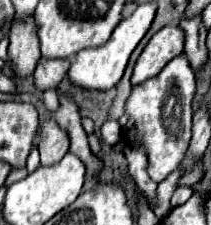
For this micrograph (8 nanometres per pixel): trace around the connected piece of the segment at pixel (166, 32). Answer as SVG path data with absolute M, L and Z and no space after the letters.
M165 26L161 28L145 46L145 50L141 52L135 68L133 68L133 76L131 76L131 84L137 86L153 76L157 76L165 62L173 60L181 50L183 50L183 42L185 42L185 32L177 26Z

